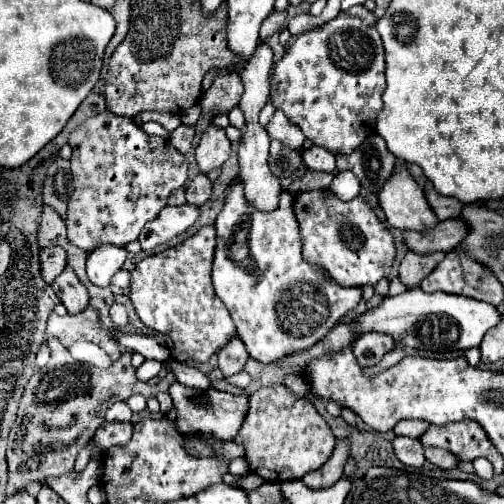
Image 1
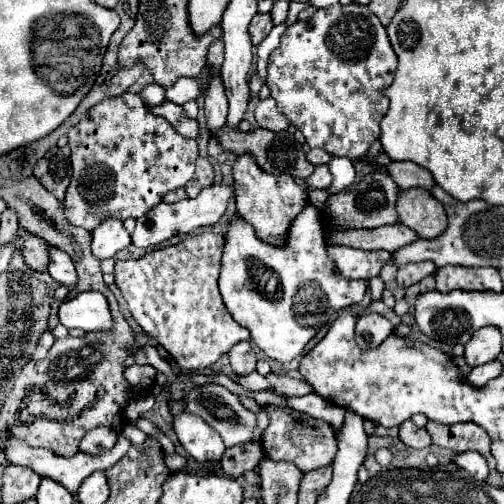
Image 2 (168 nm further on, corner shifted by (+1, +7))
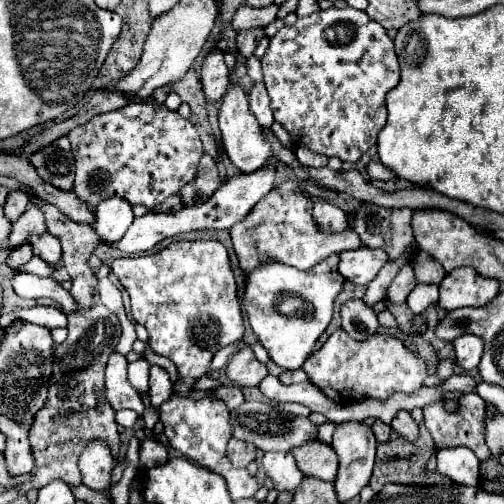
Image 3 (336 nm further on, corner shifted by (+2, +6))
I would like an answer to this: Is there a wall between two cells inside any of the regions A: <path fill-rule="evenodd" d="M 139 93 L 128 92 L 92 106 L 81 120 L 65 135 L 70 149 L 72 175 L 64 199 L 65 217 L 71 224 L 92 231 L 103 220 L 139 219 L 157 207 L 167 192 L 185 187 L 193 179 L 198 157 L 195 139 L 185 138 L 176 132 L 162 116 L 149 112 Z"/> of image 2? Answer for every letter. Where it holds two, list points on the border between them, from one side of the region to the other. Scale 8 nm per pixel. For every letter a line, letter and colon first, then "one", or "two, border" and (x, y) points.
A: one

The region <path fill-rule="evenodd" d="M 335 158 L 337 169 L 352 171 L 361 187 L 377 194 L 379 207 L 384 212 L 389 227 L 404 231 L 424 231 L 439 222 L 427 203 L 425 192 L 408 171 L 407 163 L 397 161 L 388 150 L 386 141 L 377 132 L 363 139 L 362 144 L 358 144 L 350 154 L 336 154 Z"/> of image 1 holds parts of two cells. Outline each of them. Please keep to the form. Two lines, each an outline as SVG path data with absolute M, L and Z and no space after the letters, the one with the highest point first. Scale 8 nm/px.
M374 132L350 154L336 154L336 168L352 171L360 186L377 194L379 187L390 177L397 159L388 150L386 141Z
M397 161L390 177L384 181L377 192L379 207L385 214L387 225L391 228L404 231L424 231L431 229L433 224L438 223L438 217L431 211L427 203L425 192L421 189L412 173L408 171L406 162Z

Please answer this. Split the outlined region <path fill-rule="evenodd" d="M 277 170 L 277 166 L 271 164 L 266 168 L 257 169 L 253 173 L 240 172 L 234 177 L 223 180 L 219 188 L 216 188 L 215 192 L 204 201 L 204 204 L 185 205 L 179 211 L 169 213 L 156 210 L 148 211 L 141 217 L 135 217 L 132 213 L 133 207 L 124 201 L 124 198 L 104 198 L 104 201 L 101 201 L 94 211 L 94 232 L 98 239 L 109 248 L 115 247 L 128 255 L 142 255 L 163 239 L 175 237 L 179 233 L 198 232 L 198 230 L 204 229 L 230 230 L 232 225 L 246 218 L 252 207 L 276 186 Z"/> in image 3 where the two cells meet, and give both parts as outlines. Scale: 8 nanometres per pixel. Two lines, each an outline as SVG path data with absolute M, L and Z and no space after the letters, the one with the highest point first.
M271 164L266 168L257 169L253 173L240 172L234 177L223 180L219 188L216 188L215 192L204 201L204 204L185 205L179 211L169 213L162 213L157 210L148 211L146 215L135 217L134 222L125 231L125 235L113 247L128 255L142 255L151 250L157 243L163 241L163 239L175 237L179 233L198 232L198 230L204 229L230 230L232 225L246 218L252 207L276 186L277 170L277 166Z
M104 198L95 212L93 228L98 239L111 248L134 222L133 207L124 198Z

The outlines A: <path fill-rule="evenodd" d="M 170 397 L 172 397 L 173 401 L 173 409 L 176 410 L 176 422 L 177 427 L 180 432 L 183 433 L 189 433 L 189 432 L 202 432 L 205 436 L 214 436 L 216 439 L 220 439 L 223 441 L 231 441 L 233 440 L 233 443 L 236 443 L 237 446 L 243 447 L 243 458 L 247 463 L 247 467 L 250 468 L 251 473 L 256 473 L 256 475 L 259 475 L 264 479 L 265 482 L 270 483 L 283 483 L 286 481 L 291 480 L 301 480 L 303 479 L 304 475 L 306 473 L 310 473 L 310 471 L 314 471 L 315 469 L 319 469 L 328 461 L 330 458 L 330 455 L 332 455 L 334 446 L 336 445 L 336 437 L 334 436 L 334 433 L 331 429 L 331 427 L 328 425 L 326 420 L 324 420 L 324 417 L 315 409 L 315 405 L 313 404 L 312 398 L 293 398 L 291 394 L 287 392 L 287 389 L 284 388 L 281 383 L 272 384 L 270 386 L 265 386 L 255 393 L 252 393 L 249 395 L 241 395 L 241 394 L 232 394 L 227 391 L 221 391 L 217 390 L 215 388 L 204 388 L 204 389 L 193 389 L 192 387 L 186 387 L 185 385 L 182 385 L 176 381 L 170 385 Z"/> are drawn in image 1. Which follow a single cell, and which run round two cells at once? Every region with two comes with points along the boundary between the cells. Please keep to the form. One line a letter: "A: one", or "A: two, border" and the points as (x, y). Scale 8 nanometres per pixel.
A: two, border (249, 396), (246, 399), (245, 412), (242, 415), (241, 423), (233, 440)

